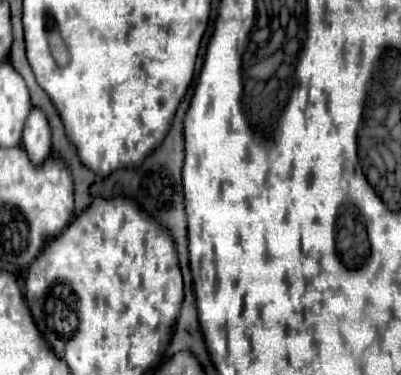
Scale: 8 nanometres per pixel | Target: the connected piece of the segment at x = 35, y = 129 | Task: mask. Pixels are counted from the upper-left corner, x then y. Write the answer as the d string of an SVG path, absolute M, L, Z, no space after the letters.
M32 107L30 115L26 117L22 145L26 147L32 163L36 163L36 165L42 163L50 155L50 151L52 151L50 123L48 123L46 115L38 107Z

